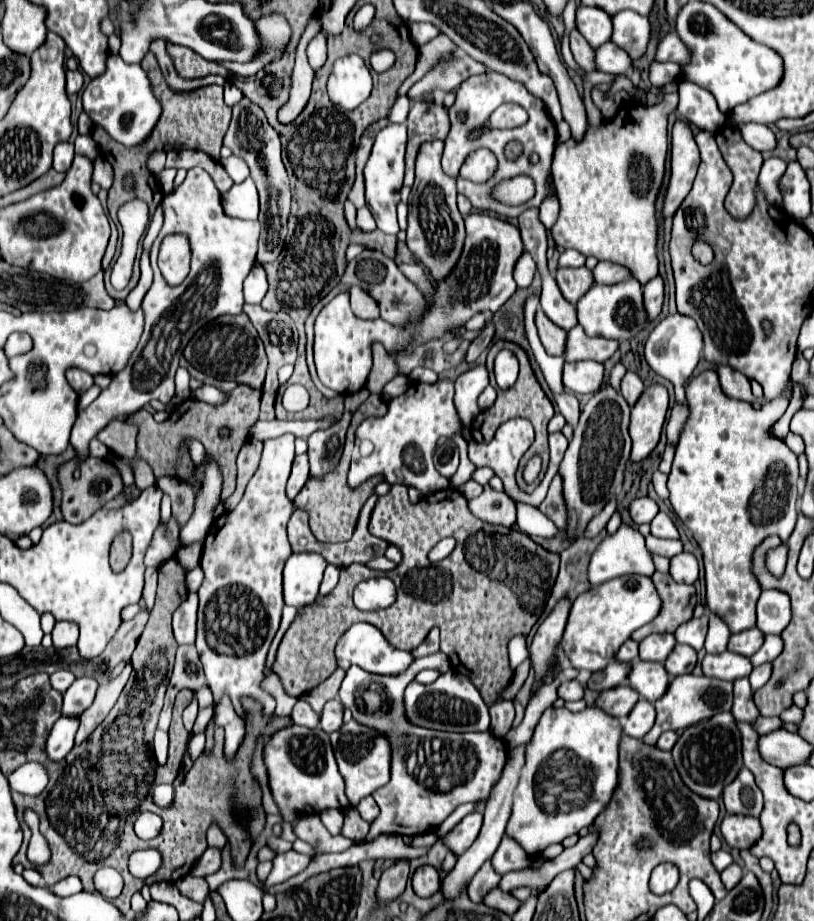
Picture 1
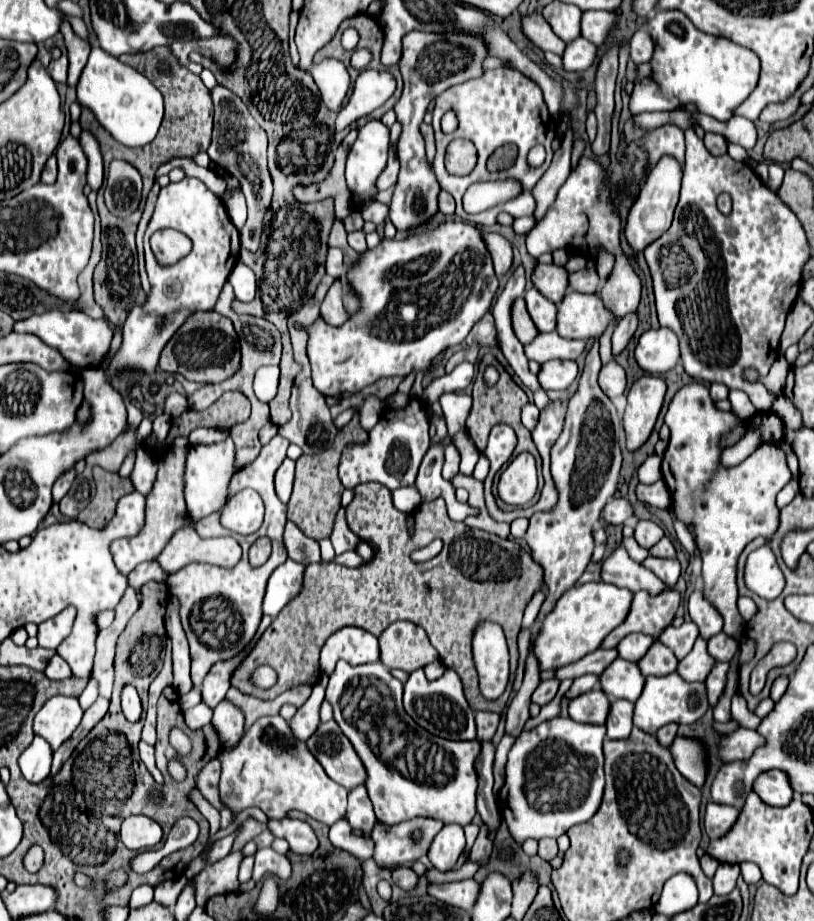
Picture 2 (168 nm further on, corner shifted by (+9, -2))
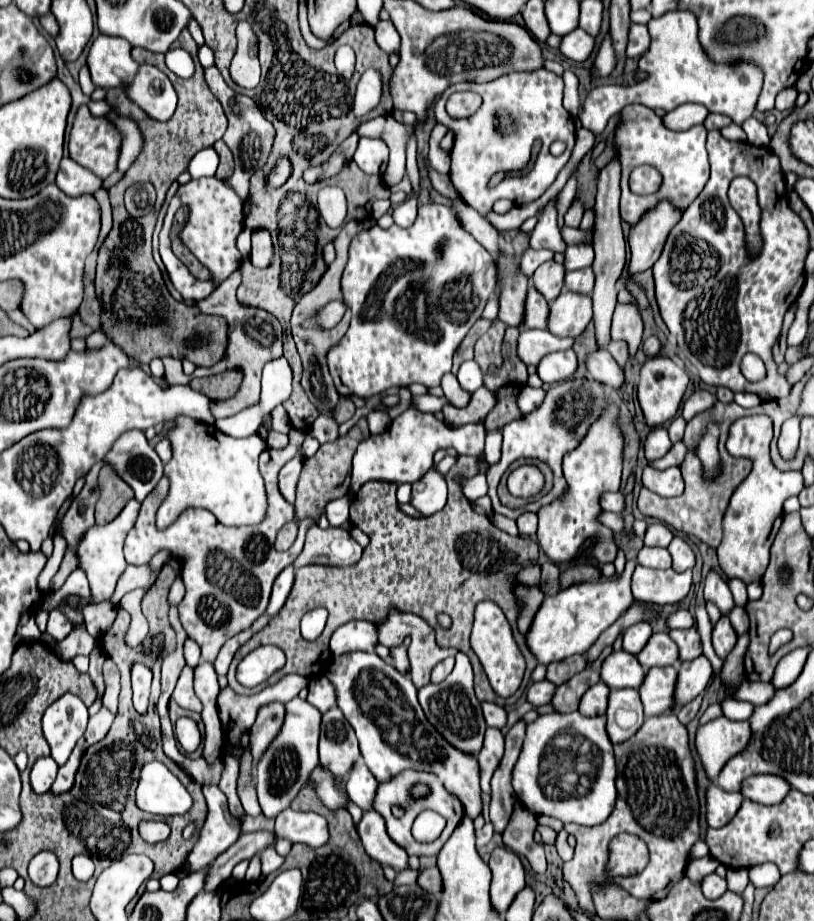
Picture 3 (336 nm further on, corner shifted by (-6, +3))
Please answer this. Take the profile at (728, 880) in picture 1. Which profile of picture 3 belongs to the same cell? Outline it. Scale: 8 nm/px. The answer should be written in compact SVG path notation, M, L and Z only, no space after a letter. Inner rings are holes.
M740 867L740 869L728 869L726 875L728 881L728 889L734 893L742 893L748 885L748 867Z

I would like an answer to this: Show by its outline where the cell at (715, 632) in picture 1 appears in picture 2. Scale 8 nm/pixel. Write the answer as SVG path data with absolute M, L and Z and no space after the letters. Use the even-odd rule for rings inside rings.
M695 590L687 600L687 610L691 620L699 626L699 632L705 640L723 630L723 618L717 608L703 596L703 590Z

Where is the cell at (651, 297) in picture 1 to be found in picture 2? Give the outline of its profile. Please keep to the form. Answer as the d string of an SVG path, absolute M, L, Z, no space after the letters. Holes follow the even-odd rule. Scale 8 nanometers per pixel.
M629 314L629 318L623 318L617 324L617 330L613 332L613 340L611 340L611 352L613 352L613 356L617 356L617 354L623 352L623 348L631 340L635 328L637 328L637 314Z

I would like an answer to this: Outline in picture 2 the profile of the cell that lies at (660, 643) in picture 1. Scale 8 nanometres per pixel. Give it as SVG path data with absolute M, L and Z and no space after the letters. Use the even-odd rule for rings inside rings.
M629 634L617 644L617 652L623 660L637 662L645 654L645 650L649 650L651 644L653 644L653 638L649 638L647 634Z

